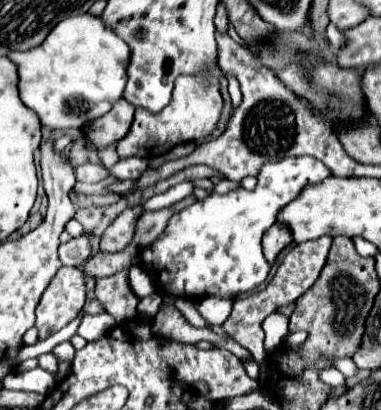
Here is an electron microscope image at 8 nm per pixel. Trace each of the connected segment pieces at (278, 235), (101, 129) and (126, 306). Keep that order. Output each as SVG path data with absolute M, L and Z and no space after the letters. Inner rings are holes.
M274 223L262 237L262 247L264 247L264 257L268 263L274 263L276 255L292 243L292 233L290 229L286 229L286 225L282 223Z
M120 99L106 115L98 117L92 123L92 131L86 135L88 145L100 151L110 143L120 141L128 133L132 119L134 119L134 105Z
M128 269L110 277L96 279L96 297L100 299L104 309L116 319L118 325L136 317L136 305L140 299L128 285Z

